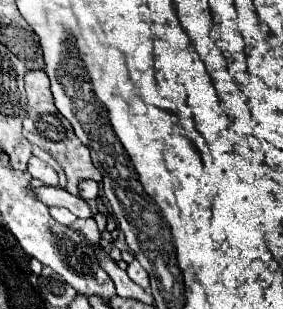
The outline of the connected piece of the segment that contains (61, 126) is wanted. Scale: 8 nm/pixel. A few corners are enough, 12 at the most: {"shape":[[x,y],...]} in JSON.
{"shape":[[26,71],[22,135],[50,153],[78,195],[102,181],[90,151],[54,105],[44,71]]}

